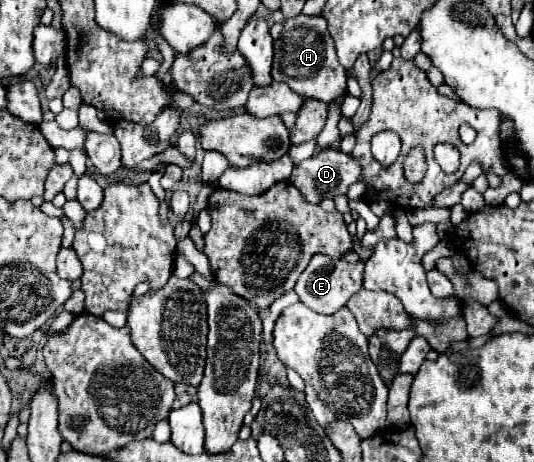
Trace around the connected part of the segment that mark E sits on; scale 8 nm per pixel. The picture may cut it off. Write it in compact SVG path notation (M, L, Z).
M317 254L313 256L313 260L309 262L309 266L305 268L305 272L299 276L297 284L295 284L295 292L299 296L299 300L311 308L313 312L321 312L321 314L333 314L339 308L345 306L345 302L361 290L361 282L363 282L363 262L343 262L343 260L333 260L329 256Z

